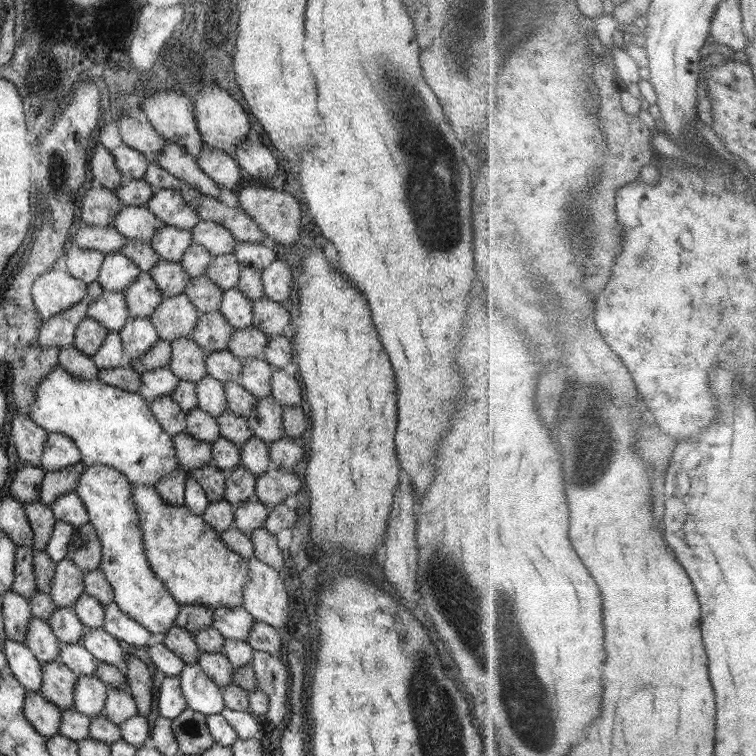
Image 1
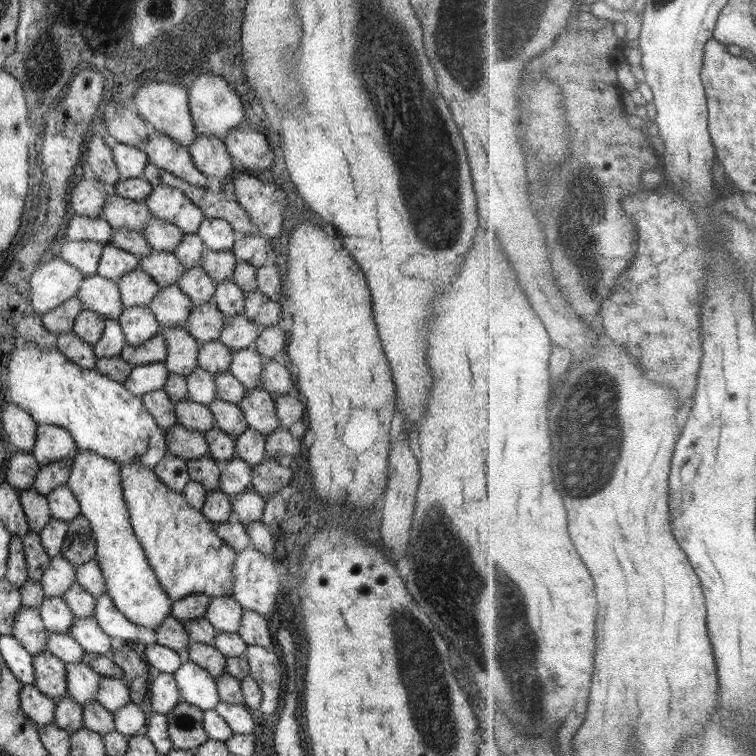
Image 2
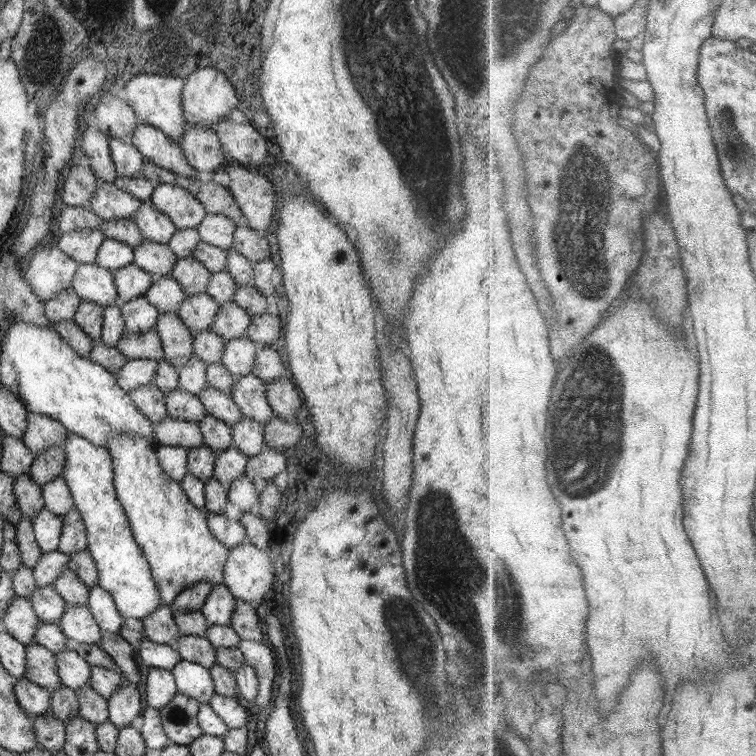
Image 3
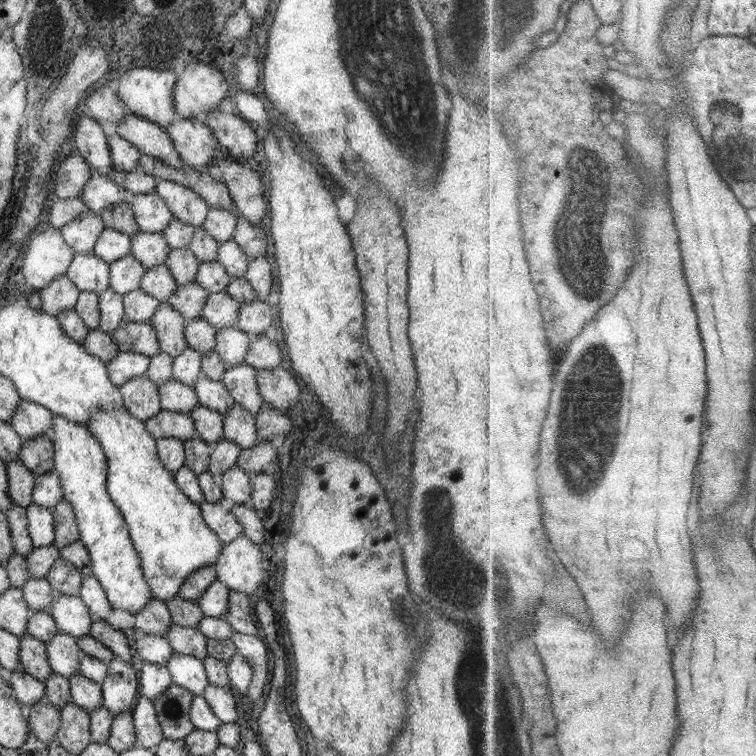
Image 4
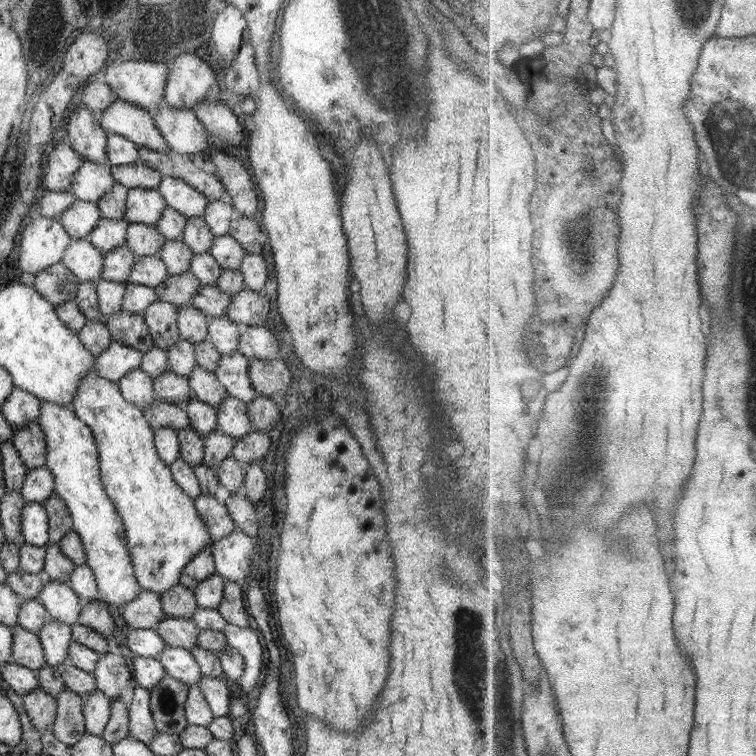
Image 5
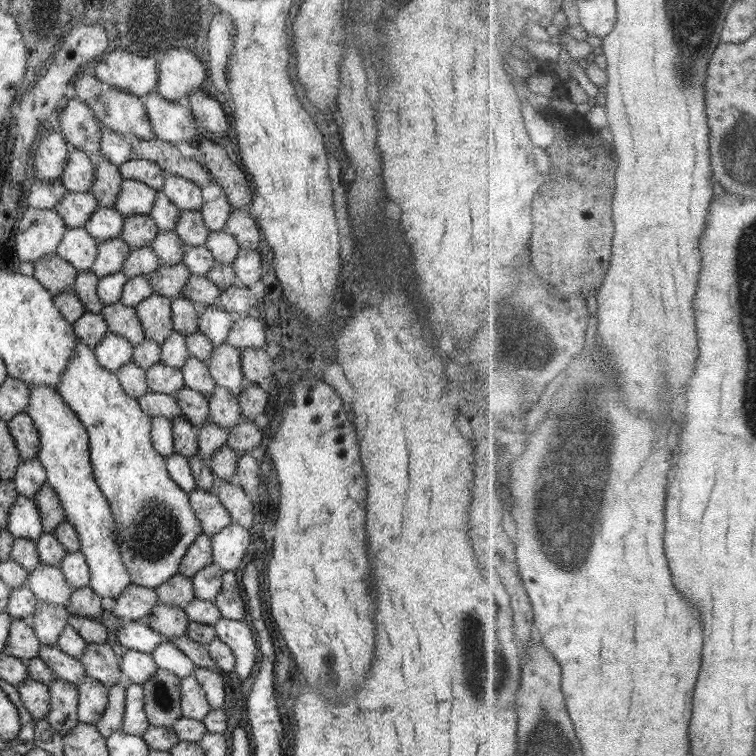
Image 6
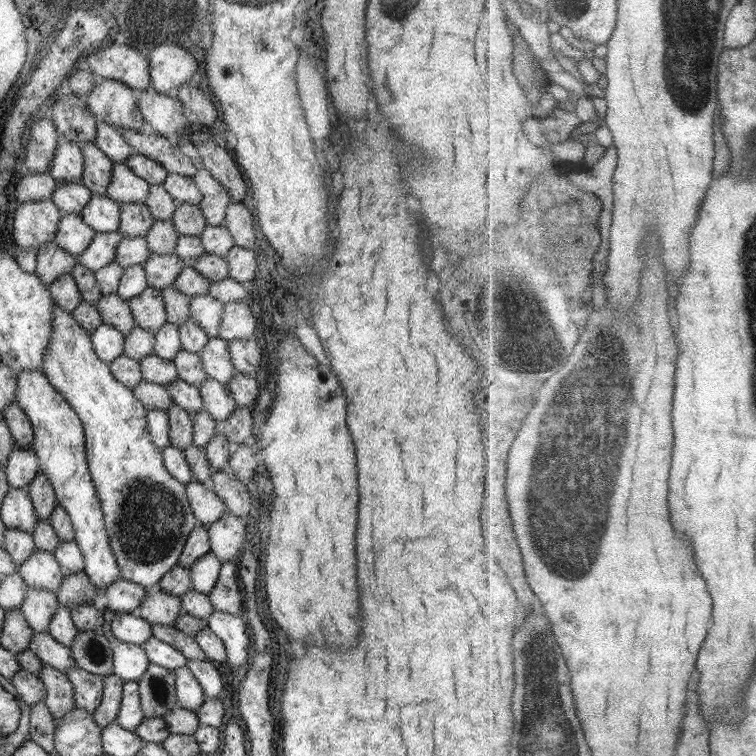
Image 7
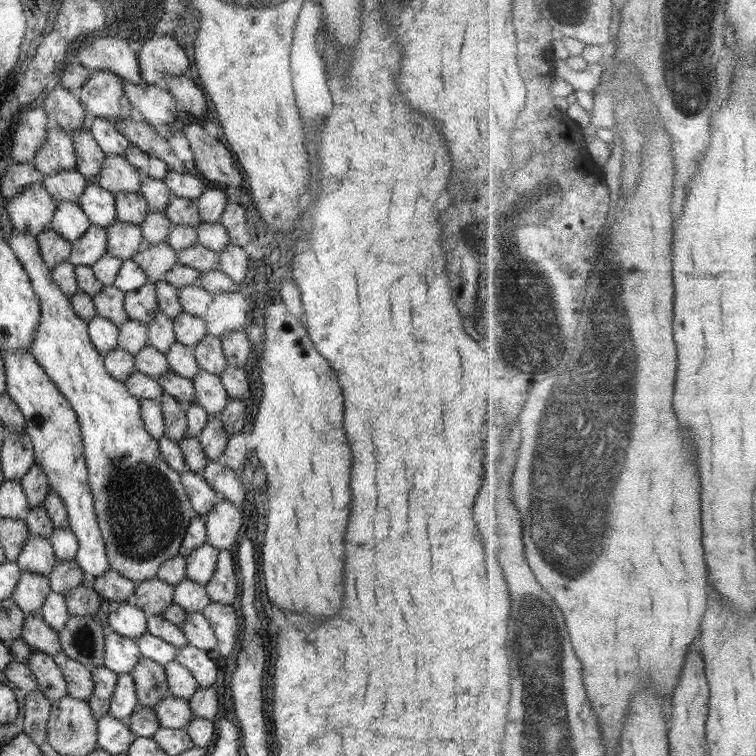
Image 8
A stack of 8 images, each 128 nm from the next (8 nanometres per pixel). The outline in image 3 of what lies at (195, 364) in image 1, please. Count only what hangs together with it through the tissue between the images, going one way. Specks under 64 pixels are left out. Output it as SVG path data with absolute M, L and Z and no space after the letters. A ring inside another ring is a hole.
M159 312L156 326L163 346L164 358L176 368L188 362L193 355L193 334L175 312Z

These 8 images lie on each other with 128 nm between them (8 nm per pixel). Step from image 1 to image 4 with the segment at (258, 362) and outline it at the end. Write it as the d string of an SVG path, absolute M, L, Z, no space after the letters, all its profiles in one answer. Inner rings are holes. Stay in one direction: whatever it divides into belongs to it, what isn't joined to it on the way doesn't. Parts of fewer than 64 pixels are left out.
M236 326L216 331L214 351L218 353L226 368L232 368L244 363L249 346L249 334Z

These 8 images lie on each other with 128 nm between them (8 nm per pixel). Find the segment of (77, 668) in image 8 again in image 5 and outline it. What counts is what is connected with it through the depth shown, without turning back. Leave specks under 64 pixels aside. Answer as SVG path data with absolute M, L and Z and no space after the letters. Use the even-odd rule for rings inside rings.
M100 689L94 690L83 698L85 732L94 736L102 736L106 723L110 718L111 700Z

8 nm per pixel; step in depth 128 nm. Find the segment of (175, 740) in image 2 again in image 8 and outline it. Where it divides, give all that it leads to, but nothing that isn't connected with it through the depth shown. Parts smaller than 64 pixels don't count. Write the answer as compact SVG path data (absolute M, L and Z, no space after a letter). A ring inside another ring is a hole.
M140 657L140 661L132 669L131 675L135 682L140 707L154 708L158 701L171 695L164 665L158 664L152 659Z

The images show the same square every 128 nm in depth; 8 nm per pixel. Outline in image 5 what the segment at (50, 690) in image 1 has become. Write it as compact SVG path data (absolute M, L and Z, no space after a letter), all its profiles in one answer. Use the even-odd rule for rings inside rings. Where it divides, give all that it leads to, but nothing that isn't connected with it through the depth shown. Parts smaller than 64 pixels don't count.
M14 625L12 629L12 662L37 671L45 665L44 651L37 634Z

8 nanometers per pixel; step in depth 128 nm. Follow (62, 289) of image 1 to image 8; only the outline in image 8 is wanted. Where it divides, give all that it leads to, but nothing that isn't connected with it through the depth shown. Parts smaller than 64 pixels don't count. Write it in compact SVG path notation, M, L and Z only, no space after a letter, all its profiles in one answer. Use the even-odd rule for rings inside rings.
M34 183L22 193L7 199L6 208L14 230L38 236L52 226L58 200L52 197L44 183Z

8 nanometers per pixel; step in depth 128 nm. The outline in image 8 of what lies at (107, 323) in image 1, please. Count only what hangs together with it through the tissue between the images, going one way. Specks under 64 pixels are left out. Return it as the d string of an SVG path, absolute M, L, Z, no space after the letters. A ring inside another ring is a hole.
M67 200L58 201L58 207L54 211L51 226L58 235L62 235L62 238L72 244L86 233L86 229L90 225L91 222L80 208L79 203Z

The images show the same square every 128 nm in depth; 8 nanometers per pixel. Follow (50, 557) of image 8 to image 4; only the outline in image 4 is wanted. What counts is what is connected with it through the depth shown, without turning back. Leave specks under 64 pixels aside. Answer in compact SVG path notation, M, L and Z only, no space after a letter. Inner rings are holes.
M60 595L54 598L49 614L58 631L76 638L90 634L90 625L95 618L79 596Z

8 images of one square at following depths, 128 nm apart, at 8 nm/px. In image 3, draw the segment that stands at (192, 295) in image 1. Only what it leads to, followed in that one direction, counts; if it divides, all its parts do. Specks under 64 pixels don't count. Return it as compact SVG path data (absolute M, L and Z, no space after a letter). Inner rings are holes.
M193 256L180 258L175 262L171 271L172 277L178 281L186 296L206 293L208 279L212 275Z

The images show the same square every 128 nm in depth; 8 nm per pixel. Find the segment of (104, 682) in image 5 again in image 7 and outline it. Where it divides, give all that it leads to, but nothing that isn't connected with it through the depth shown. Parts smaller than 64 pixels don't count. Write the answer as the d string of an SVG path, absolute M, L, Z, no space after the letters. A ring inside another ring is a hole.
M78 630L69 649L78 667L102 676L113 674L112 644L101 631Z

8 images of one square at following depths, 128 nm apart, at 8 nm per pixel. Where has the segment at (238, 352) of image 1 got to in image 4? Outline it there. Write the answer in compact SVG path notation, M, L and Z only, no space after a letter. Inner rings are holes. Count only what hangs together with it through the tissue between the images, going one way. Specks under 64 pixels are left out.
M226 292L209 293L204 307L202 307L202 316L213 327L214 330L224 329L236 326L238 322L238 309L241 303L234 300Z

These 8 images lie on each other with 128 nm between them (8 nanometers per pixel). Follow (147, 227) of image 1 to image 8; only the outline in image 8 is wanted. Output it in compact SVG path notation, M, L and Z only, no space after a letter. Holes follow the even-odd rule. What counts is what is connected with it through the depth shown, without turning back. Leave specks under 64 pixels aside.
M51 124L46 130L46 141L36 151L32 164L43 175L54 175L58 171L76 169L77 156L73 138Z

